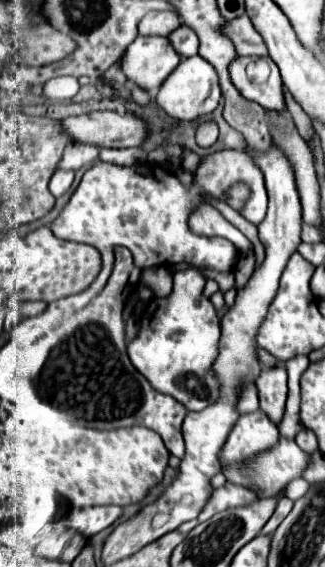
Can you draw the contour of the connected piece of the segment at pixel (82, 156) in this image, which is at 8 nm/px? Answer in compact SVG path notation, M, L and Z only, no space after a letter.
M69 141L69 145L65 147L65 153L63 153L63 159L59 163L59 169L77 171L83 165L91 165L97 157L99 157L97 147L93 147L93 145L73 145L73 141Z

